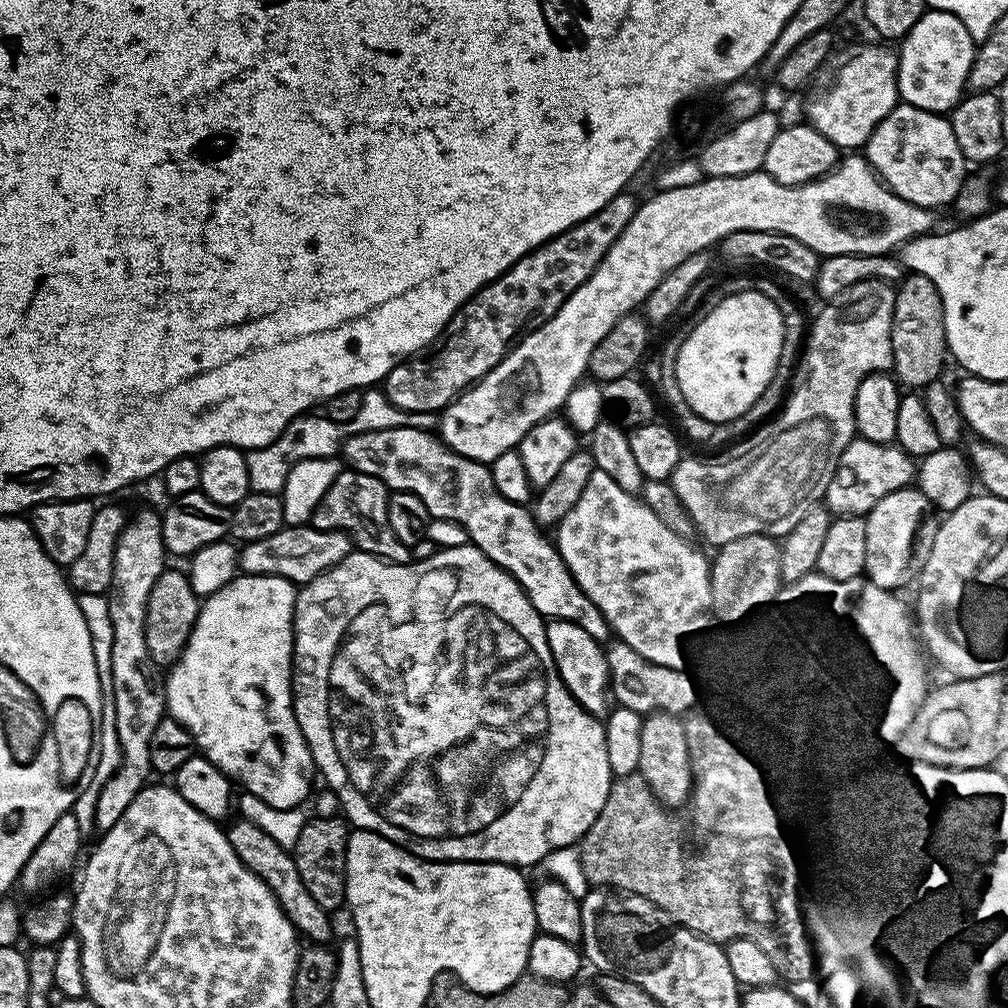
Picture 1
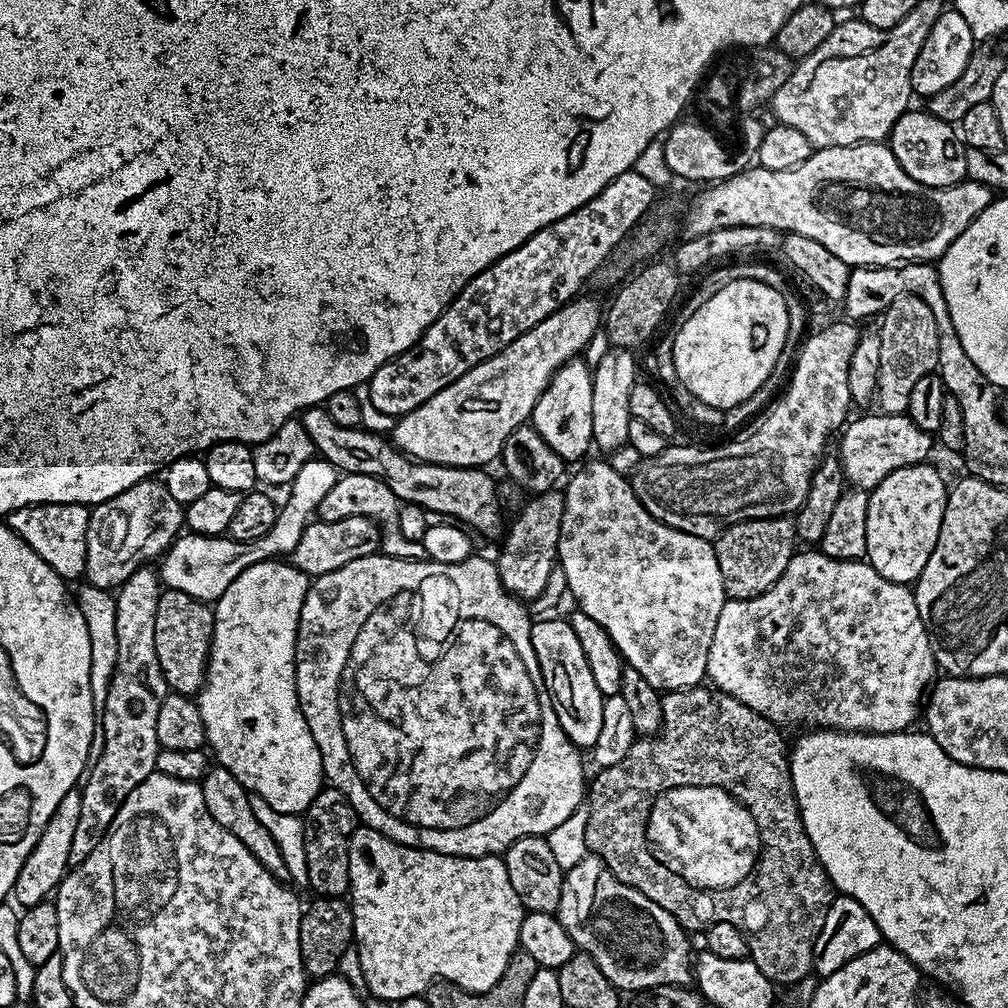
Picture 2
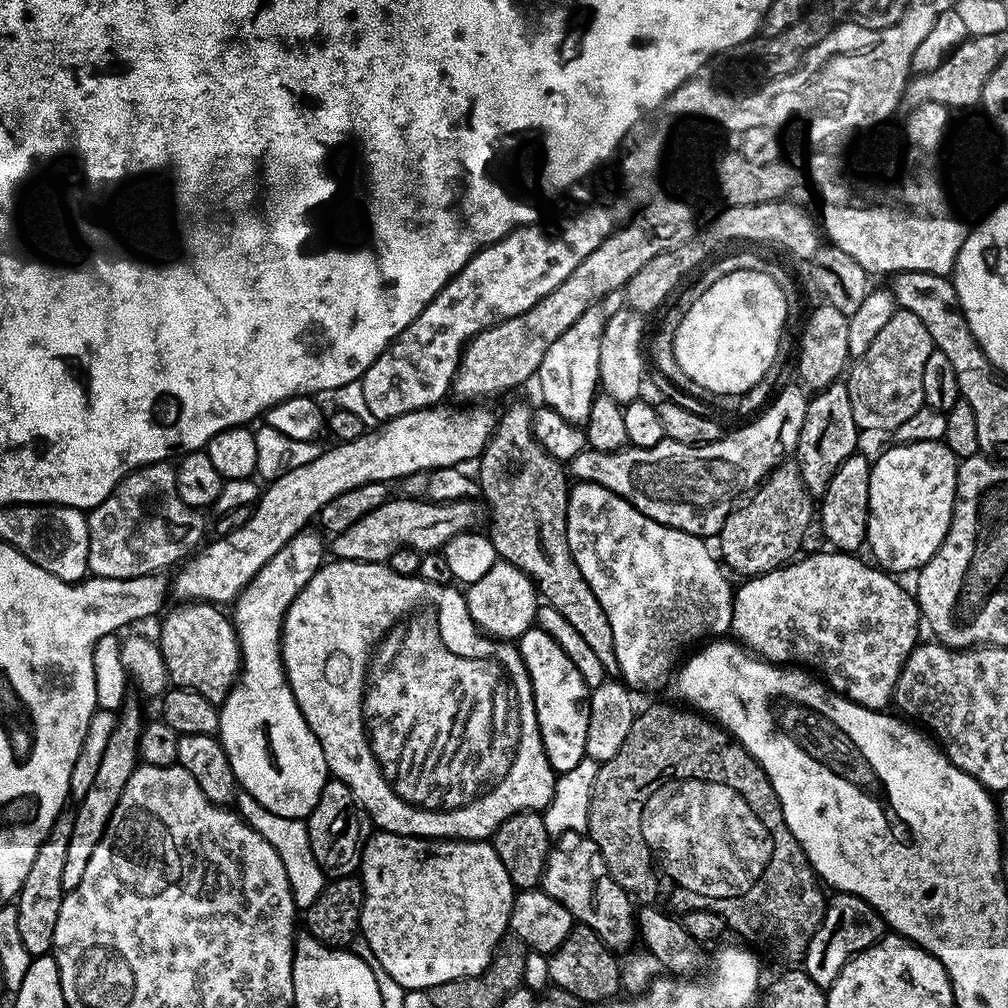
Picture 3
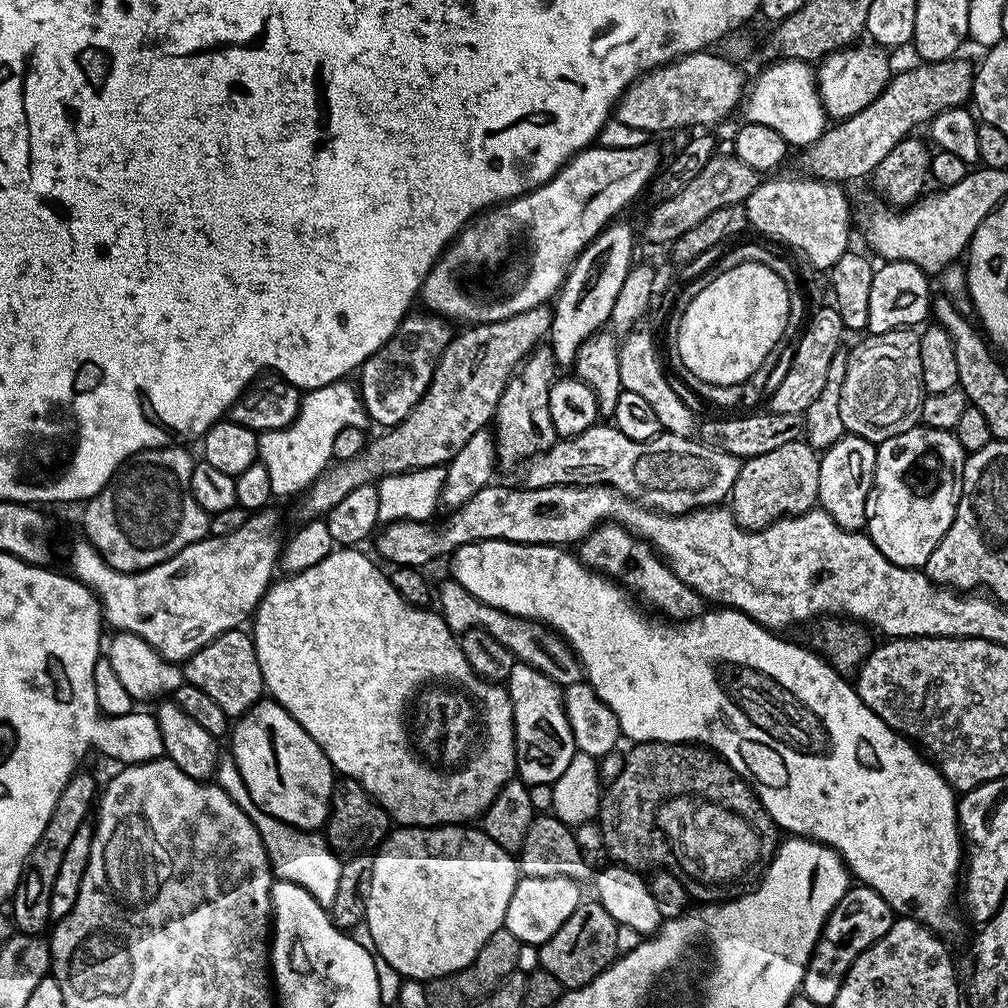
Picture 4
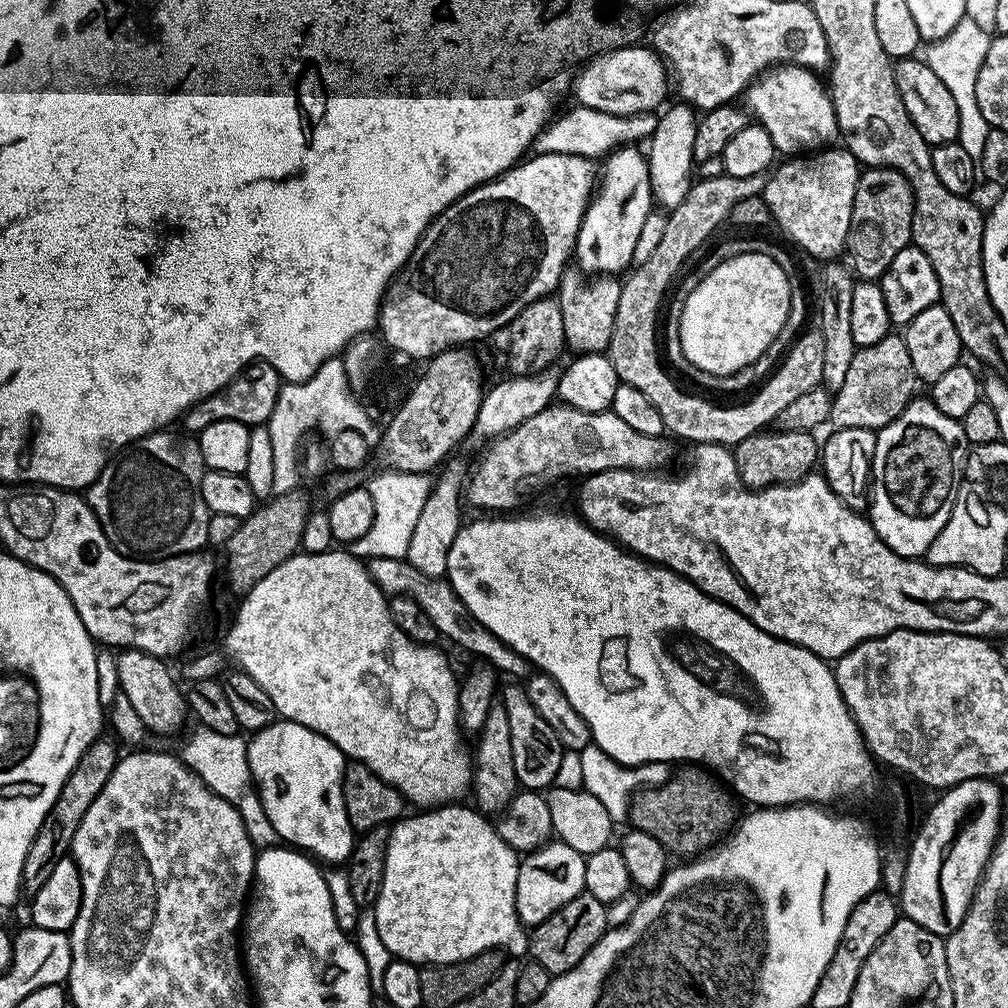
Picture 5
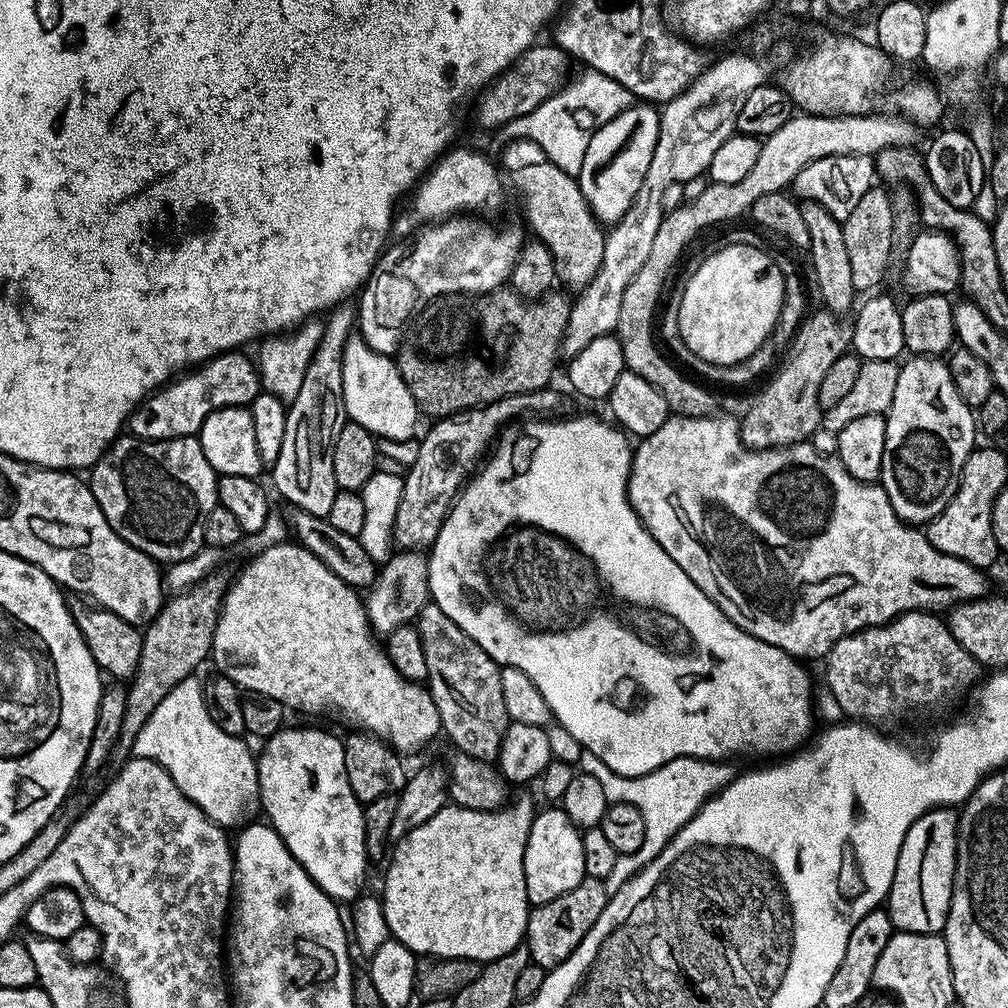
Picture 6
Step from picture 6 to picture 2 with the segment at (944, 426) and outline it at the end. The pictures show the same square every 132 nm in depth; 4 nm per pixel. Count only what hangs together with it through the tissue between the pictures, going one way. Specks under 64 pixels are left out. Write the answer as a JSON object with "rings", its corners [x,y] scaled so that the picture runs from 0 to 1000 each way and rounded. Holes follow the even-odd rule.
{"rings":[[[924,459],[899,462],[895,466],[887,466],[879,475],[864,485],[861,493],[861,513],[859,514],[859,556],[864,560],[875,573],[883,577],[904,580],[915,569],[915,562],[919,562],[919,554],[927,546],[931,538],[931,526],[935,522],[935,514],[938,506],[941,485],[937,484],[937,476],[929,464],[924,464]]]}

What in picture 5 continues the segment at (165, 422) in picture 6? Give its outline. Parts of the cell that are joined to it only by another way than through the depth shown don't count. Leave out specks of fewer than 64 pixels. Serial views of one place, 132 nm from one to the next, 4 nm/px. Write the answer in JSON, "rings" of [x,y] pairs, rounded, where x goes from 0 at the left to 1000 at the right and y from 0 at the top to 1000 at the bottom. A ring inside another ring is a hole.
{"rings":[[[255,359],[240,368],[229,377],[223,385],[208,391],[203,397],[191,401],[181,414],[182,428],[187,431],[197,431],[204,423],[212,419],[240,419],[247,423],[265,422],[268,411],[272,411],[272,402],[280,384],[280,374],[272,363]]]}

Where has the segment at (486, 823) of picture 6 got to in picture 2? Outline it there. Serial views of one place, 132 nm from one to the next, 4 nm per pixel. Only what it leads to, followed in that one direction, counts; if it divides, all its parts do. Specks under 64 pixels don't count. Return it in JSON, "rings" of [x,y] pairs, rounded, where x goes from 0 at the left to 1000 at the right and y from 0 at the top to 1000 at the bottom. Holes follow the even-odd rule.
{"rings":[[[353,819],[349,822],[349,830],[347,831],[347,875],[345,883],[347,886],[347,896],[349,898],[349,910],[351,911],[351,938],[355,942],[355,950],[359,954],[359,966],[363,970],[363,978],[365,982],[372,986],[375,990],[386,994],[396,994],[406,992],[408,988],[417,988],[425,980],[430,972],[436,970],[438,972],[445,972],[454,978],[458,978],[463,984],[481,984],[486,982],[486,978],[490,978],[490,974],[494,974],[494,970],[498,970],[498,966],[502,962],[502,958],[506,954],[506,950],[516,940],[516,920],[521,911],[520,900],[514,891],[514,887],[510,887],[510,879],[506,879],[506,867],[502,867],[502,859],[499,852],[495,848],[486,849],[444,849],[440,845],[428,845],[425,841],[411,841],[407,837],[397,837],[388,829],[379,827],[375,821],[366,821],[364,819]]]}

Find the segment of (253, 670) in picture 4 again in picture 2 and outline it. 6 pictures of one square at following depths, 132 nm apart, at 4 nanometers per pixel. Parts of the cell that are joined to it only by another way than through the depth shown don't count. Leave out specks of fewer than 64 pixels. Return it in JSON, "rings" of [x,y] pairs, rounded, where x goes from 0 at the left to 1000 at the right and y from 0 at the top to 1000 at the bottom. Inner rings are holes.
{"rings":[[[172,583],[160,586],[157,609],[153,613],[153,645],[170,686],[193,691],[202,680],[206,646],[210,640],[211,610],[211,604],[203,596],[188,593],[188,589],[181,589]]]}

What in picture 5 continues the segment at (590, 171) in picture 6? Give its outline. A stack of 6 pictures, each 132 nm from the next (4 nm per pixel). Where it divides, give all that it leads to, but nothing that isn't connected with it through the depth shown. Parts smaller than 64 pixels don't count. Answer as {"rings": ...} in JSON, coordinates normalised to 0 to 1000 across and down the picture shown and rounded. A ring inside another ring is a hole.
{"rings":[[[616,145],[602,152],[598,160],[599,167],[597,163],[589,193],[583,200],[583,206],[579,209],[579,215],[571,233],[569,258],[580,271],[615,272],[619,265],[622,267],[627,262],[629,244],[633,240],[633,232],[637,232],[637,220],[641,220],[641,216],[649,208],[643,161],[640,152],[638,150],[635,152],[631,147],[634,146]]]}

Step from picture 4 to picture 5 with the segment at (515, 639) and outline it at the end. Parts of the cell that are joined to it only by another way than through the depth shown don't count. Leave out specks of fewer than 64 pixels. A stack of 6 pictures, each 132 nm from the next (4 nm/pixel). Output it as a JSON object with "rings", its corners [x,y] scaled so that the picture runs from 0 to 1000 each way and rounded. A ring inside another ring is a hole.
{"rings":[[[377,554],[366,555],[363,560],[363,566],[369,571],[369,577],[376,583],[380,590],[388,593],[390,591],[406,591],[423,605],[423,613],[431,617],[434,628],[440,631],[448,639],[453,639],[456,643],[461,643],[464,647],[469,647],[472,651],[477,651],[477,656],[483,657],[493,668],[505,667],[508,671],[523,672],[526,667],[526,660],[523,655],[516,652],[506,641],[502,641],[493,631],[486,629],[466,605],[453,593],[452,586],[443,574],[431,571],[421,571],[419,565],[402,555]]]}

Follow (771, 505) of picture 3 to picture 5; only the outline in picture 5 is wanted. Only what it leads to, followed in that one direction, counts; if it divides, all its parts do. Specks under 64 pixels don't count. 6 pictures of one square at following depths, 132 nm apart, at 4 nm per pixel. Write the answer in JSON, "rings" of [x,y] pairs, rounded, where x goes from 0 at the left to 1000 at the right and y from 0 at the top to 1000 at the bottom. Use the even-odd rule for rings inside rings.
{"rings":[[[759,427],[749,433],[741,433],[728,444],[728,462],[734,471],[734,479],[744,486],[757,486],[769,480],[789,480],[811,463],[815,444],[811,434],[804,429],[779,429]]]}

